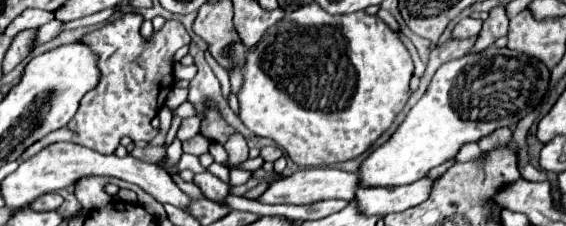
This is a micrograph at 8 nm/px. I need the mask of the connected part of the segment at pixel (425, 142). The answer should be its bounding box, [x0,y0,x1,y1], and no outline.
[360,45,550,187]

